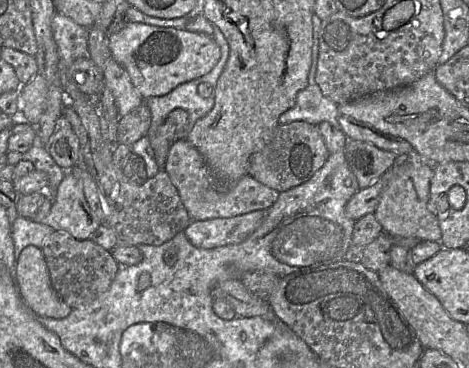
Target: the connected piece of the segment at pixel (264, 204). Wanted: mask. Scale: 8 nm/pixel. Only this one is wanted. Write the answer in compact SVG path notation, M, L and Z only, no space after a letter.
M178 140L171 144L164 171L177 189L191 221L231 218L258 210L267 211L280 194L249 174L233 181L221 172L214 171L197 148L187 140Z

